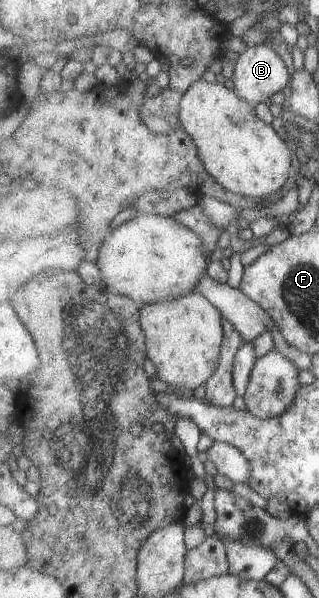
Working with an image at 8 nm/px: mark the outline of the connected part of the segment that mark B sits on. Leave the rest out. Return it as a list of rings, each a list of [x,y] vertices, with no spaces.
[[[267,44],[245,49],[234,64],[232,84],[236,94],[255,107],[290,84],[283,58]]]

